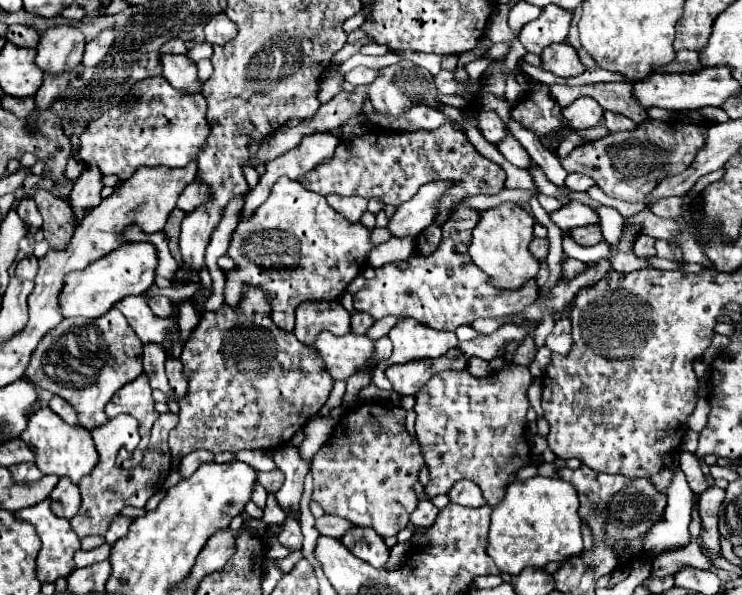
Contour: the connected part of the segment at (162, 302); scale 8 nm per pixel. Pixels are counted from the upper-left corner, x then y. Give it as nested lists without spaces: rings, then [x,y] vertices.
[[[150,297],[150,299],[148,299],[148,305],[150,305],[150,309],[152,309],[158,317],[168,317],[168,315],[170,315],[170,309],[172,309],[168,297]]]

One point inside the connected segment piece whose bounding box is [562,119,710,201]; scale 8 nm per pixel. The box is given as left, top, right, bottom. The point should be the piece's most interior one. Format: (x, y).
(627, 165)

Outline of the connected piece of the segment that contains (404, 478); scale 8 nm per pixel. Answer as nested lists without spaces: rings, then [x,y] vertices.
[[[362,401],[342,415],[338,429],[312,459],[312,499],[324,513],[370,527],[380,537],[392,537],[410,523],[410,513],[418,505],[414,485],[424,467],[424,455],[418,439],[404,425],[406,411],[382,401]]]

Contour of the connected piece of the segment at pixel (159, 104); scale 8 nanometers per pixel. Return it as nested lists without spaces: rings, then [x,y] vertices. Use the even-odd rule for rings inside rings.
[[[164,77],[142,79],[132,89],[140,93],[138,99],[122,99],[82,131],[78,149],[82,163],[96,165],[102,175],[116,175],[124,181],[142,165],[186,167],[196,161],[210,133],[202,93],[180,93]]]

